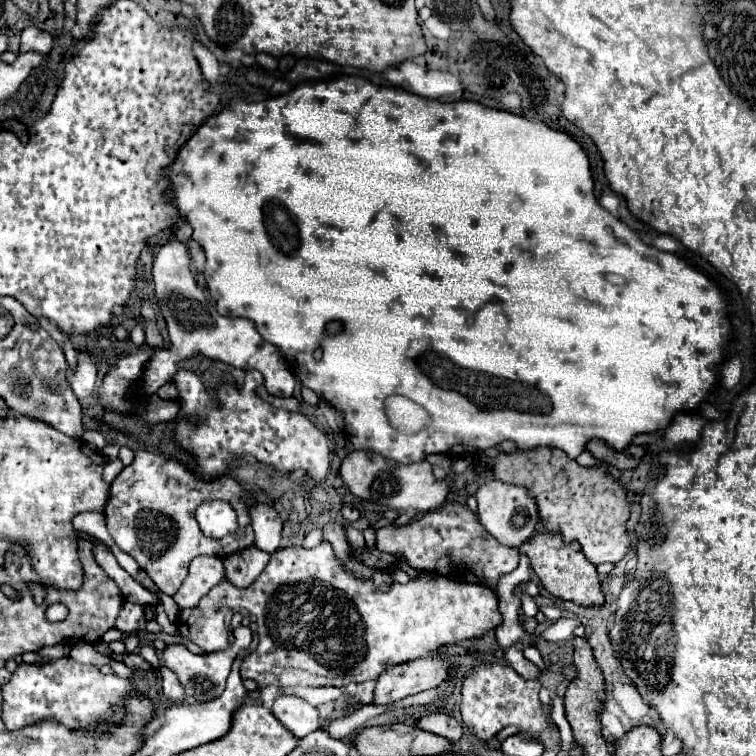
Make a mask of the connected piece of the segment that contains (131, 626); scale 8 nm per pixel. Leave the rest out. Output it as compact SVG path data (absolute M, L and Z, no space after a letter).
M125 602L123 608L121 608L121 614L119 614L117 622L115 622L115 628L125 632L125 634L131 634L131 632L137 630L137 622L139 622L141 616L143 616L143 606Z

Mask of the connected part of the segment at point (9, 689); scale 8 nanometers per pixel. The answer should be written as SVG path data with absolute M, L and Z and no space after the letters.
M59 658L51 664L19 664L13 678L1 688L3 692L3 714L1 720L7 730L19 730L25 724L37 720L55 720L69 730L95 730L101 724L101 718L113 714L113 706L125 700L133 686L129 680L115 674L101 674L91 664L79 664L73 658Z

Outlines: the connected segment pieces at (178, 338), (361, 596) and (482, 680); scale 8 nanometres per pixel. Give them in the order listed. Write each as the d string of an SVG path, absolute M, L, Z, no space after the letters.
M179 240L167 242L153 260L155 298L157 298L159 310L167 322L171 346L167 352L155 352L151 356L151 360L147 362L143 380L139 384L139 390L145 394L155 394L163 384L173 380L173 376L179 368L177 364L181 360L201 354L201 356L231 364L235 368L259 370L265 378L265 388L271 396L289 398L295 388L295 378L293 378L289 366L285 364L285 360L281 358L279 350L273 344L261 340L261 336L255 330L255 324L251 320L221 316L215 310L215 300L193 278L189 264L191 264L189 250Z
M329 542L305 550L301 546L283 548L271 554L269 564L259 578L247 588L235 588L227 580L209 590L195 608L181 610L175 622L177 632L201 646L207 652L229 648L229 632L223 622L225 608L245 608L257 624L259 644L253 654L241 662L241 676L265 686L345 686L351 682L365 682L377 678L385 668L403 664L415 658L425 658L443 644L455 644L469 638L479 638L489 630L503 624L503 616L497 608L497 596L491 588L481 584L453 582L445 578L429 578L421 572L417 580L409 584L391 584L389 592L381 592L373 580L357 580L345 572L335 558Z
M481 664L465 678L461 688L463 724L483 742L491 740L507 726L519 726L521 732L529 732L533 736L551 732L549 708L541 706L539 690L539 680L525 680L511 666Z

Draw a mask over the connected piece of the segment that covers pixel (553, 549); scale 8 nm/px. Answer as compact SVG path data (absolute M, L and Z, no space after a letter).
M537 534L525 546L519 548L531 560L533 572L539 576L541 584L559 600L569 600L579 606L603 606L605 596L601 592L601 580L597 576L597 568L585 558L581 552L581 544L563 542L561 536Z

